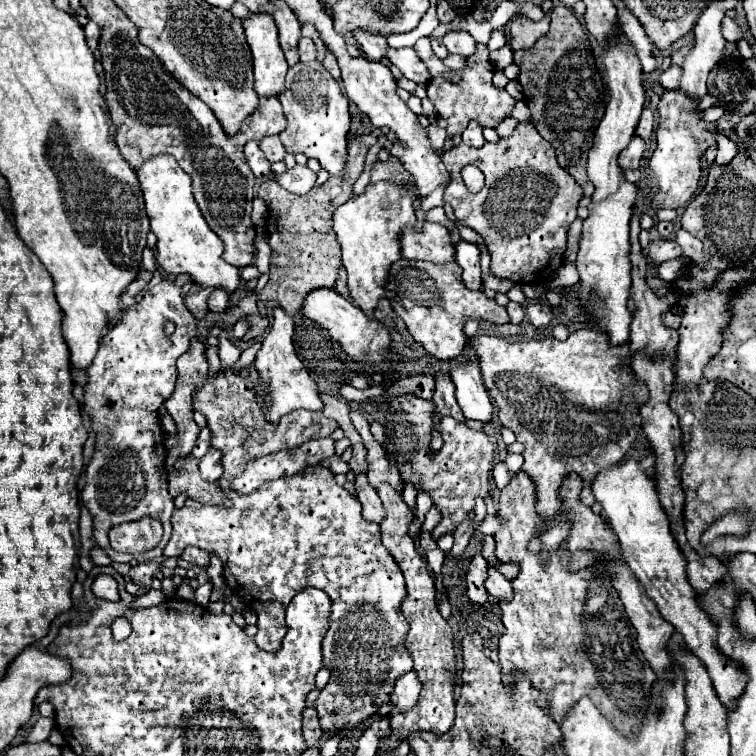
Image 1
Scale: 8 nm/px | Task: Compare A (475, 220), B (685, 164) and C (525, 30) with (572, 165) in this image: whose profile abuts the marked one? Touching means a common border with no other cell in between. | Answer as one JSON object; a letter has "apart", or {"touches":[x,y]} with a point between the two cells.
{"A":{"touches":[556,157]},"B":"apart","C":{"touches":[539,38]}}

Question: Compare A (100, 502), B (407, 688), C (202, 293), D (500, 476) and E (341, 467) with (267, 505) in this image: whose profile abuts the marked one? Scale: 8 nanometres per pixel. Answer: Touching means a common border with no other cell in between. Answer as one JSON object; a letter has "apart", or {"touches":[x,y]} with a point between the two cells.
{"A":{"touches":[170,535]},"B":{"touches":[391,691]},"C":"apart","D":"apart","E":{"touches":[326,469]}}

